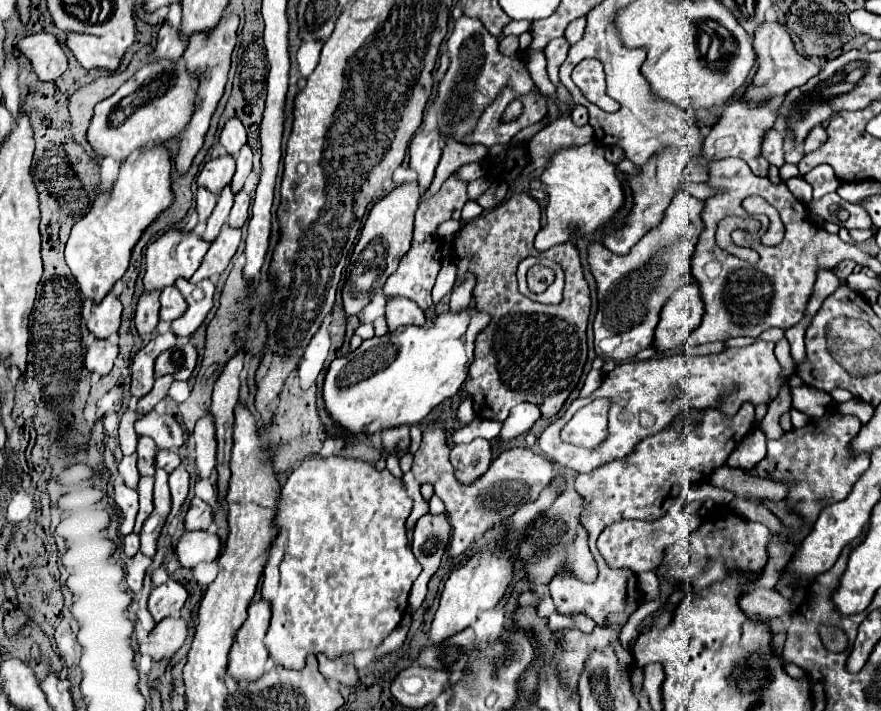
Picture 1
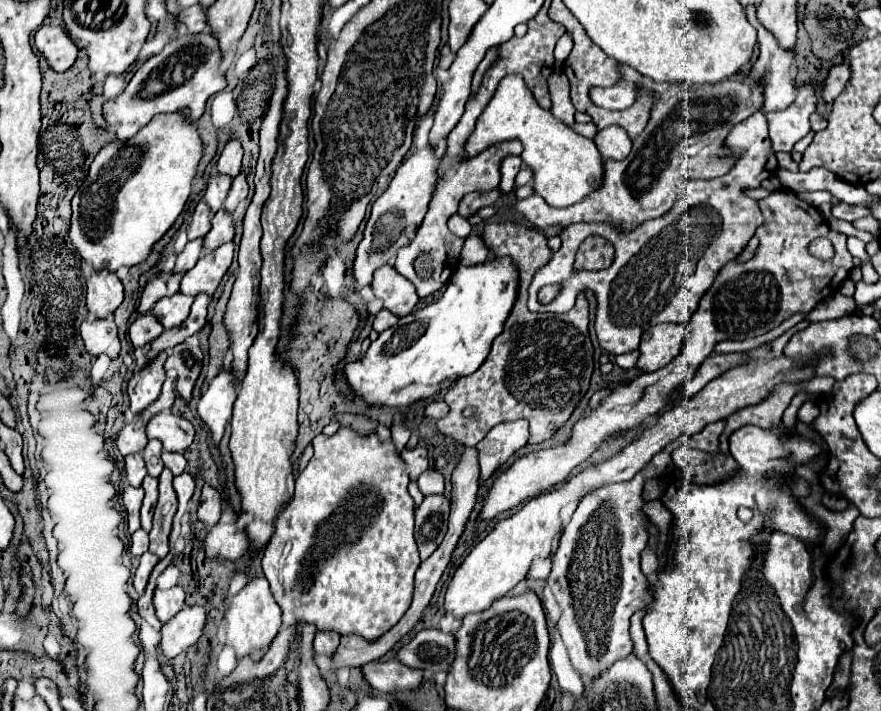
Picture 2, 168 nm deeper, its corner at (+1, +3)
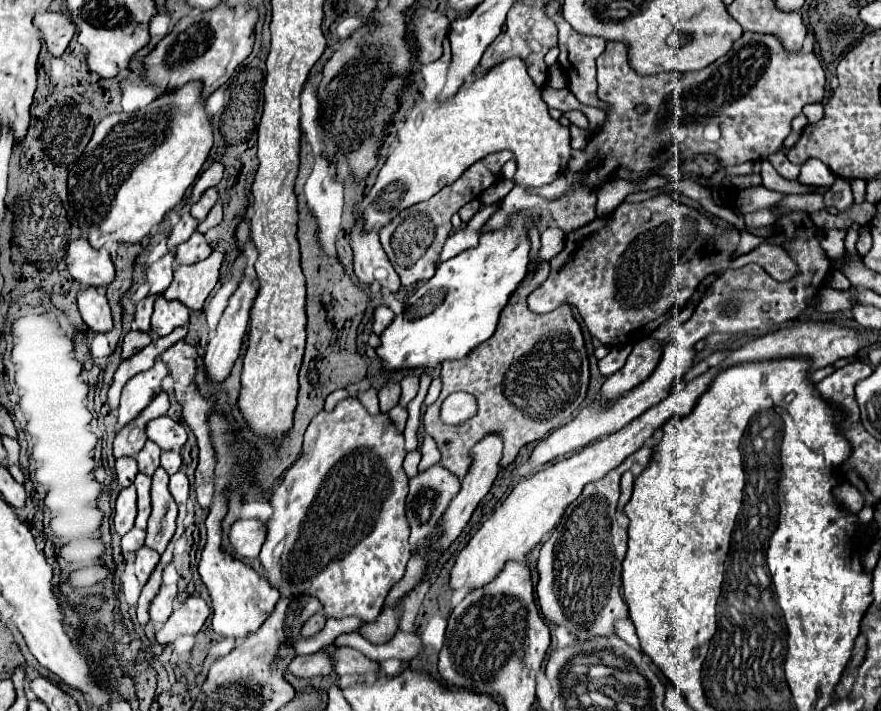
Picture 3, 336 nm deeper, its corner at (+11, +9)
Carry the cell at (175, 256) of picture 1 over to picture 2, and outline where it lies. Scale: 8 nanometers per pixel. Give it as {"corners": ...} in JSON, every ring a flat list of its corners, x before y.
{"corners":[[167,271,167,273,157,273,155,277,151,277,145,283,143,295,141,295,141,303,139,303,139,313,151,311,155,301,159,301,165,295,173,295,179,291,179,283,183,279,185,271,175,273,175,271]]}

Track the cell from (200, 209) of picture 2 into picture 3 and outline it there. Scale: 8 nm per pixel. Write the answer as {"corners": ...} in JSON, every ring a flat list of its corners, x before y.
{"corners":[[183,211,179,223,173,227,171,235,167,237,167,247,169,247,169,251,173,251,173,249,175,249,177,245,181,245,183,241,187,241,189,235,197,229,197,225,199,225,199,221,193,219,193,217,189,217,189,211]]}

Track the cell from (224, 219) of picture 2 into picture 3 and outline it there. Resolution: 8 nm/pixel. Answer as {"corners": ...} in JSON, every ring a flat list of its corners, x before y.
{"corners":[[195,231,195,233,189,237,189,241,181,243,181,245,175,249,175,261,177,261,179,265,193,265,193,263,209,257,209,253,211,253,211,247,207,245,205,237]]}

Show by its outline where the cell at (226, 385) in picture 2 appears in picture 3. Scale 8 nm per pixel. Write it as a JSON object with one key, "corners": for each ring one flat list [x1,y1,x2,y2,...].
{"corners":[[243,275,239,287,235,289,235,293,229,297,229,303,219,319,219,325,217,325,217,333,215,337,209,341,207,345,207,353,205,353,205,367,207,367,207,375,213,383,223,383,225,377,231,373,231,367,241,351,241,345,243,345,243,337,247,333,247,325,249,325,249,313,251,313,251,307,253,307,253,301,257,297,257,291,259,291,259,283,255,277,251,275]]}

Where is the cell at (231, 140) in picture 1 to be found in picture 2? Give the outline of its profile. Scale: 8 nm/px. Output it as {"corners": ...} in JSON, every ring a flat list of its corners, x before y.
{"corners":[[229,139,217,159,217,171,235,177,239,173,241,167,241,159,243,159,243,147,237,139]]}

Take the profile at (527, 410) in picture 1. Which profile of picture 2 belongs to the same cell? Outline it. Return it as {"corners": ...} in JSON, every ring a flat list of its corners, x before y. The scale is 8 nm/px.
{"corners":[[515,419,495,425,477,445,479,449,479,467,481,481,485,481,499,465,503,465,519,447,529,439,527,419]]}

